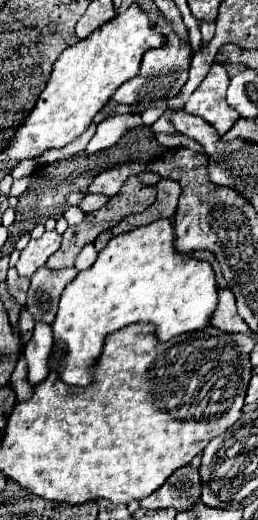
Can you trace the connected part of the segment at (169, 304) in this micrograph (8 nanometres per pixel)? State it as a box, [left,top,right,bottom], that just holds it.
[52,219,218,385]

